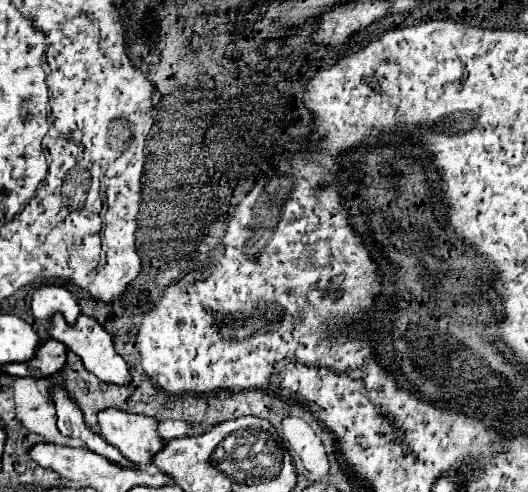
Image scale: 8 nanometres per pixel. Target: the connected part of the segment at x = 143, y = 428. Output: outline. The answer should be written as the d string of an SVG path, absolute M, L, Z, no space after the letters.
M108 408L98 414L98 420L102 438L140 468L152 464L154 454L164 448L164 440L158 436L156 418Z

